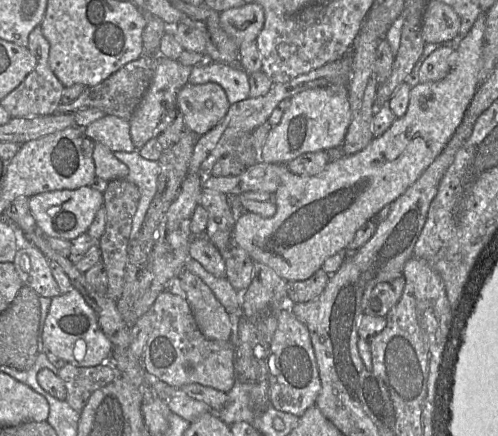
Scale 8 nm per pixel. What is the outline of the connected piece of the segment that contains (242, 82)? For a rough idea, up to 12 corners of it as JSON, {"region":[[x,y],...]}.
{"region":[[208,58],[192,67],[188,83],[217,83],[228,102],[249,97],[238,65]]}

